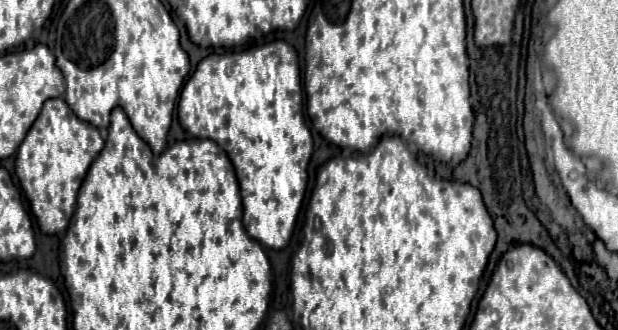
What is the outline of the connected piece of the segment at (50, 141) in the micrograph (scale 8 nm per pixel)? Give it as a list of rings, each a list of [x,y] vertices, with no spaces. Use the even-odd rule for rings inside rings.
[[[62,98],[48,100],[44,104],[16,156],[16,176],[42,232],[66,232],[76,210],[76,196],[82,180],[86,178],[90,164],[98,158],[102,148],[104,140],[98,128],[82,122]]]

